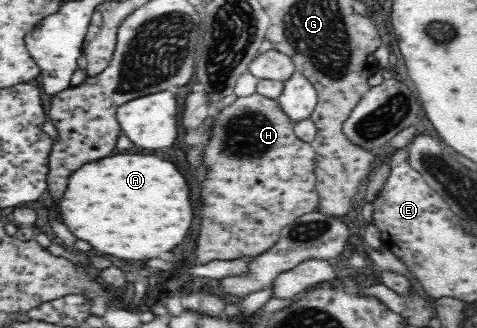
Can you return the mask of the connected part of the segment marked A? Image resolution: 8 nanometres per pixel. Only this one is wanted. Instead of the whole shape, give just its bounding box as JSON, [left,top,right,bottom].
[56,154,194,260]

